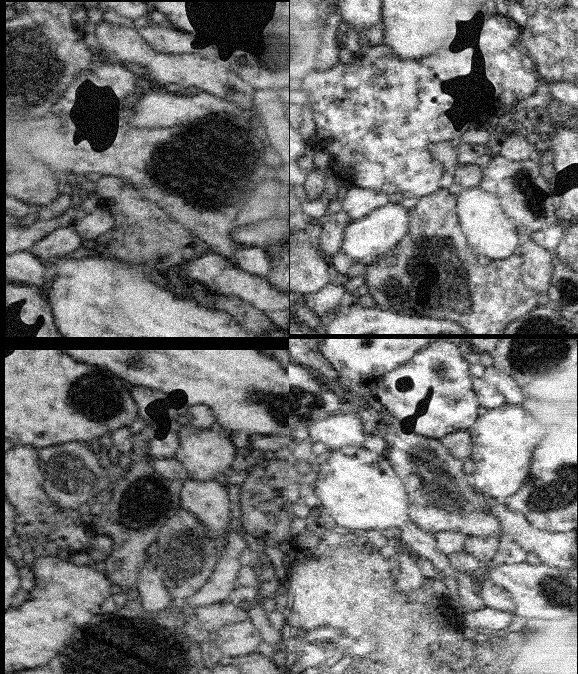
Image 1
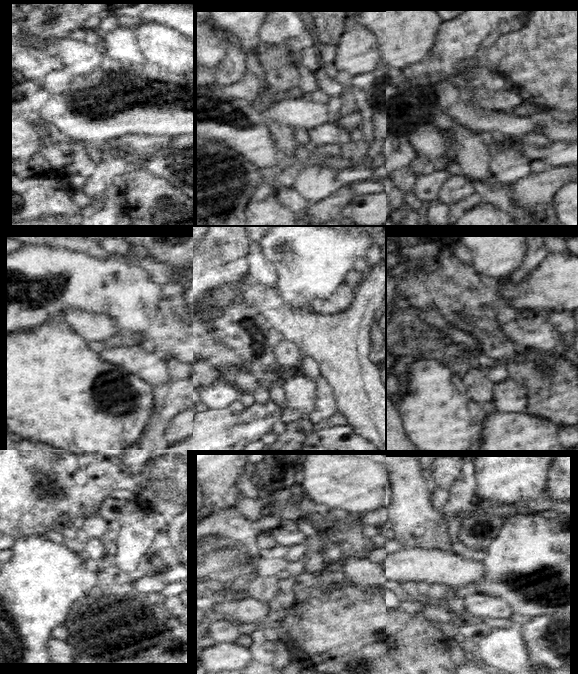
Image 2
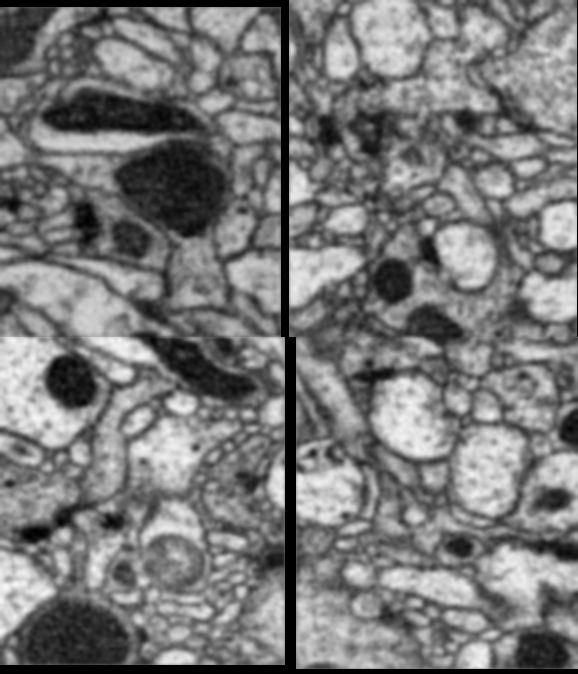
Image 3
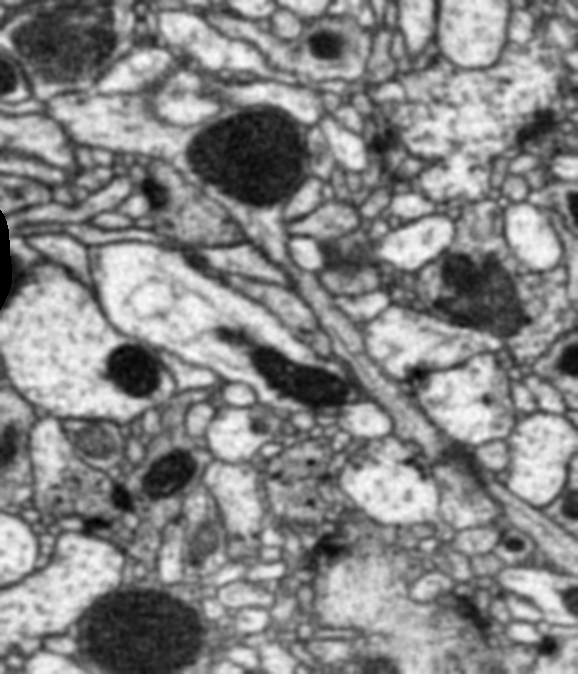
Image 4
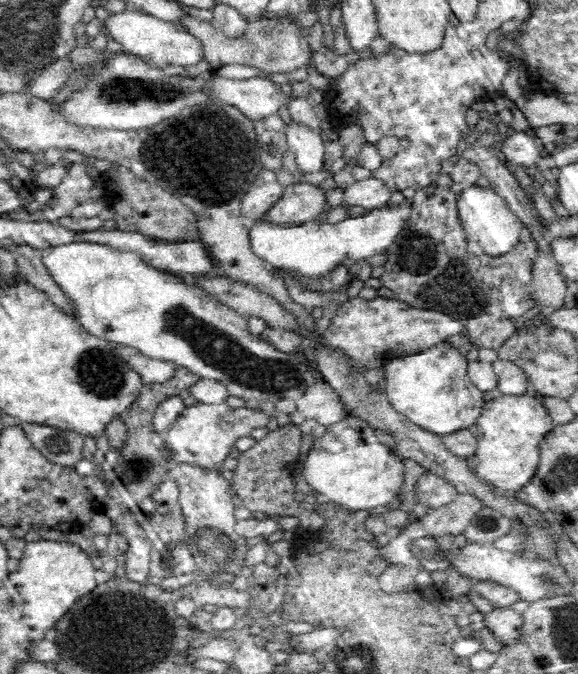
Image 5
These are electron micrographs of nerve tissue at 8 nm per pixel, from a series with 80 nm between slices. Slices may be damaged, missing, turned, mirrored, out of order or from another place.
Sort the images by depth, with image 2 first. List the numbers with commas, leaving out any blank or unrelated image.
2, 3, 5, 4, 1

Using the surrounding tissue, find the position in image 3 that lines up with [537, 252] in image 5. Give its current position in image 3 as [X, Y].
[513, 284]

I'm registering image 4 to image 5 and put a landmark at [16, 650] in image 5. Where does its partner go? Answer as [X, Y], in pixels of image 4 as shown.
[40, 647]

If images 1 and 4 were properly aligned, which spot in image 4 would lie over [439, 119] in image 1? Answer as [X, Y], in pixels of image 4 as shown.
[493, 127]

